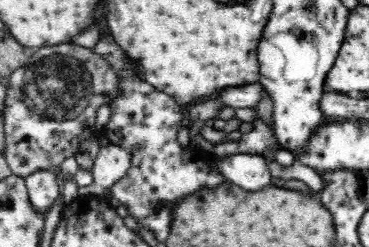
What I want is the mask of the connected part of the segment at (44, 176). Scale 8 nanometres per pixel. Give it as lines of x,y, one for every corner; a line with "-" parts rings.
53,168
31,173
25,177
25,184
30,203
42,215
48,213
62,192
62,179
54,173

